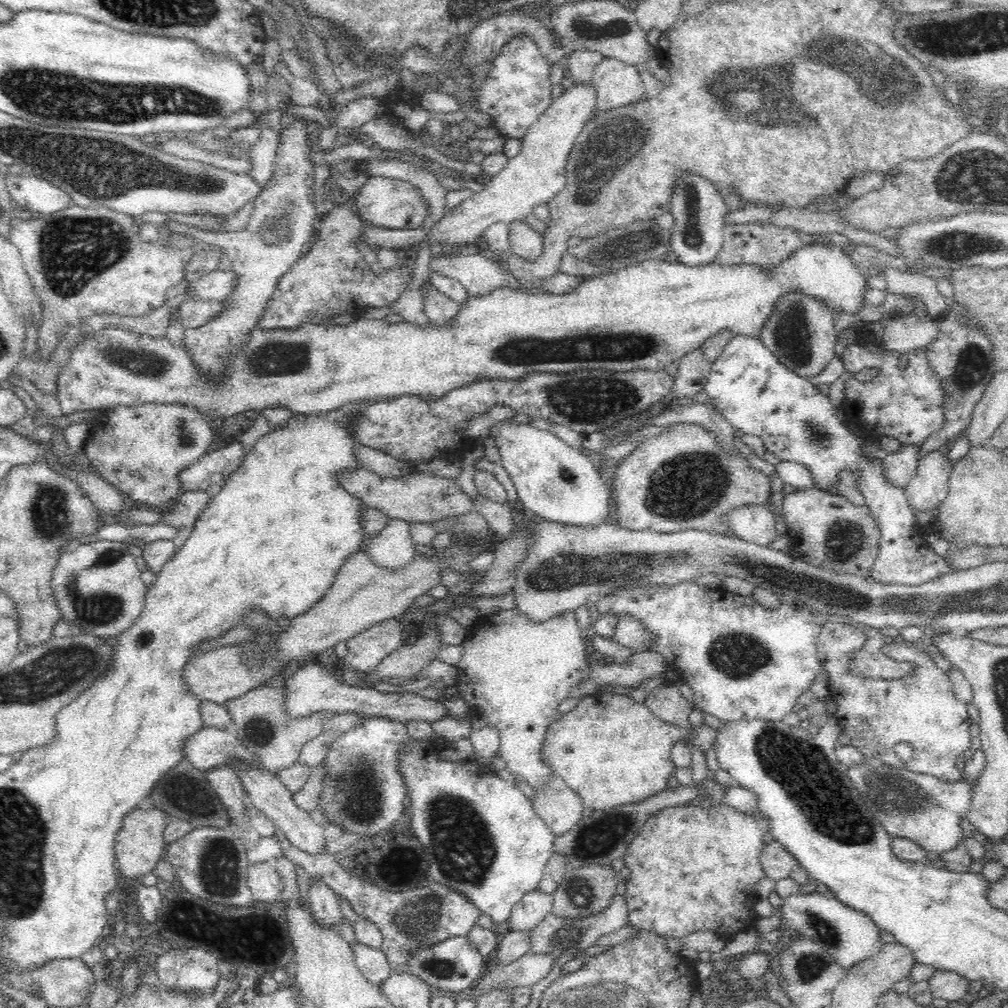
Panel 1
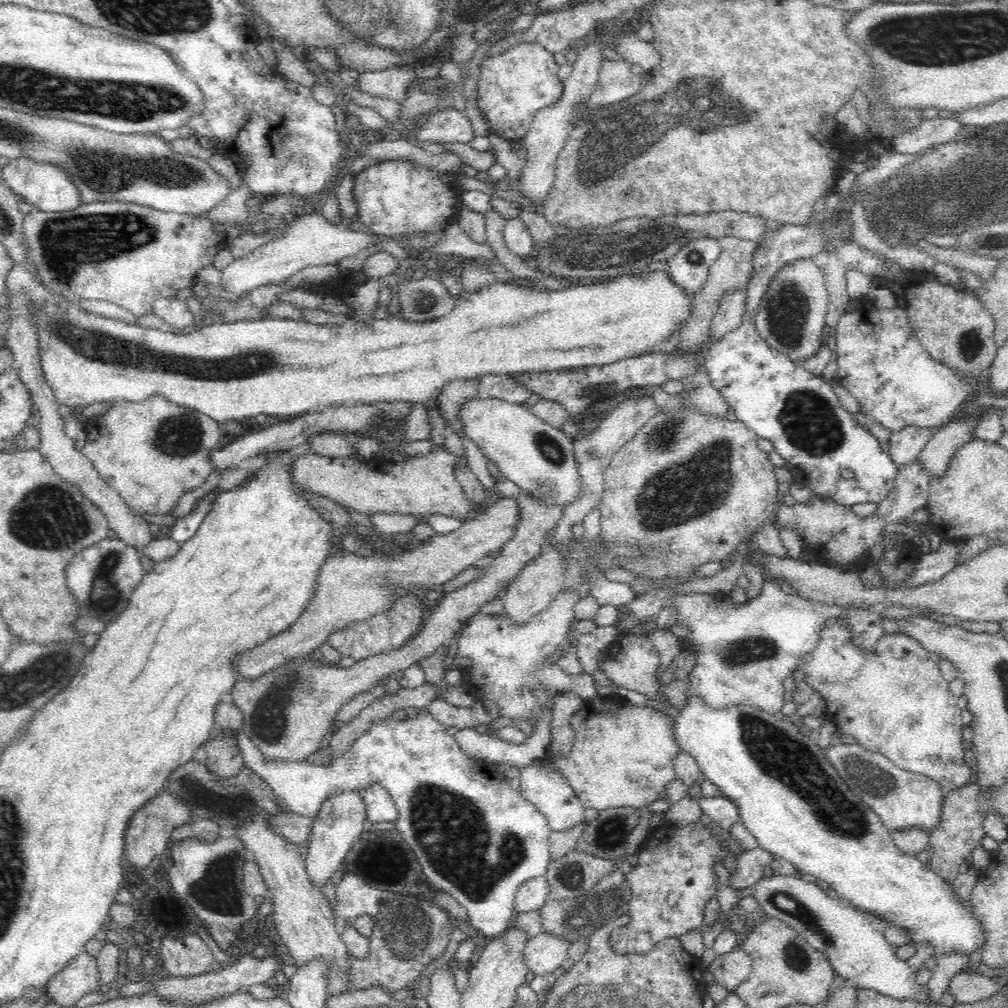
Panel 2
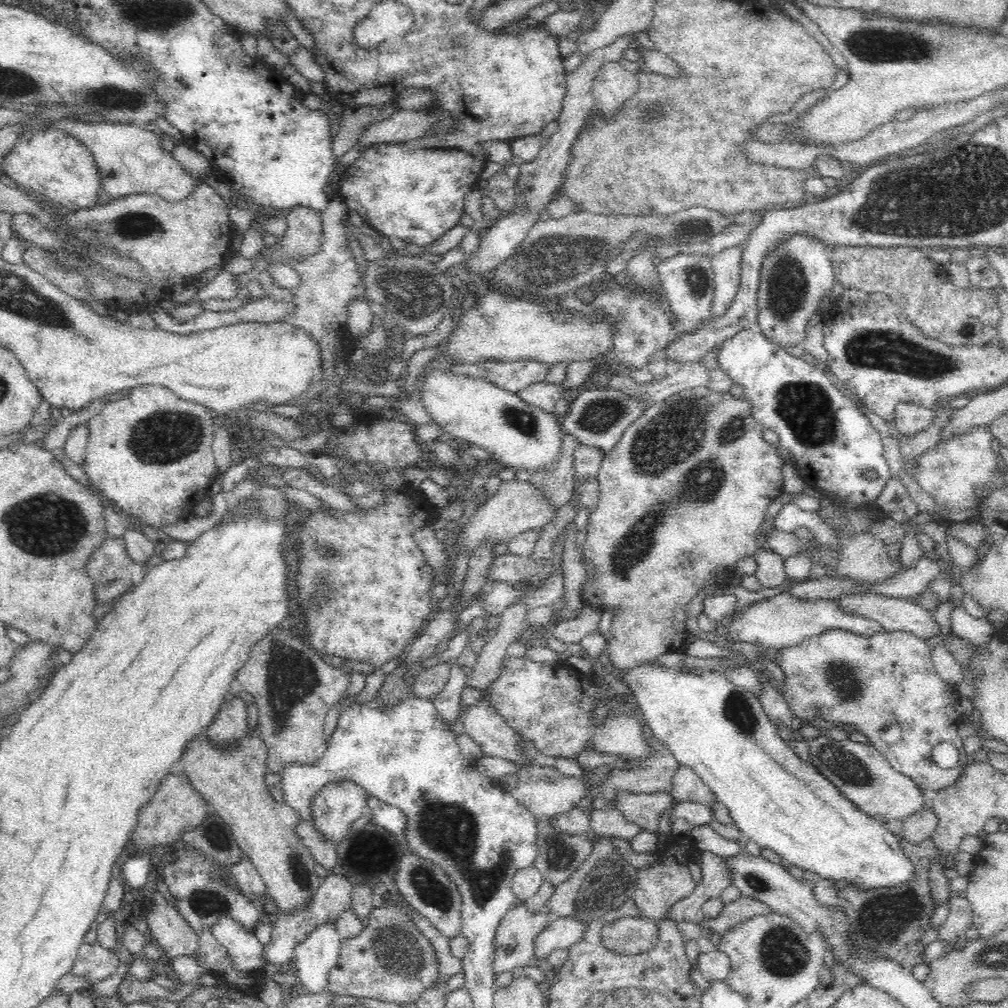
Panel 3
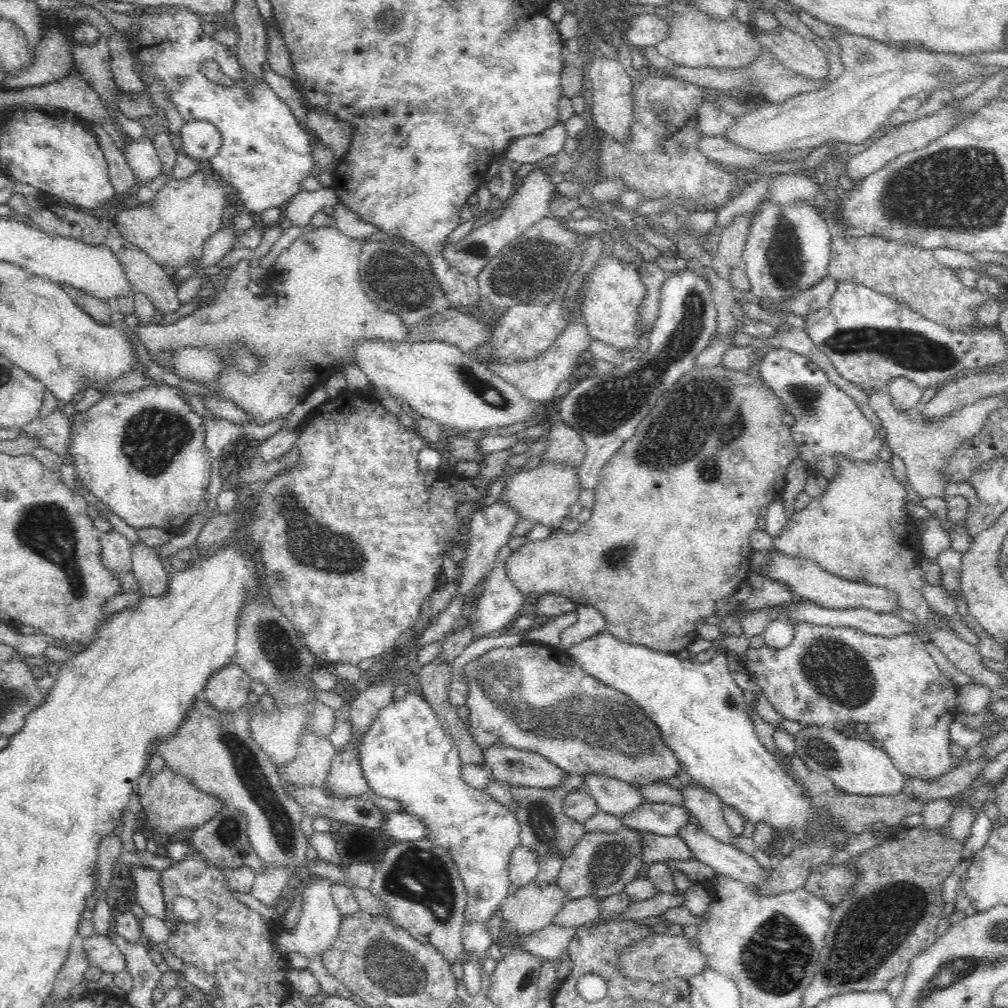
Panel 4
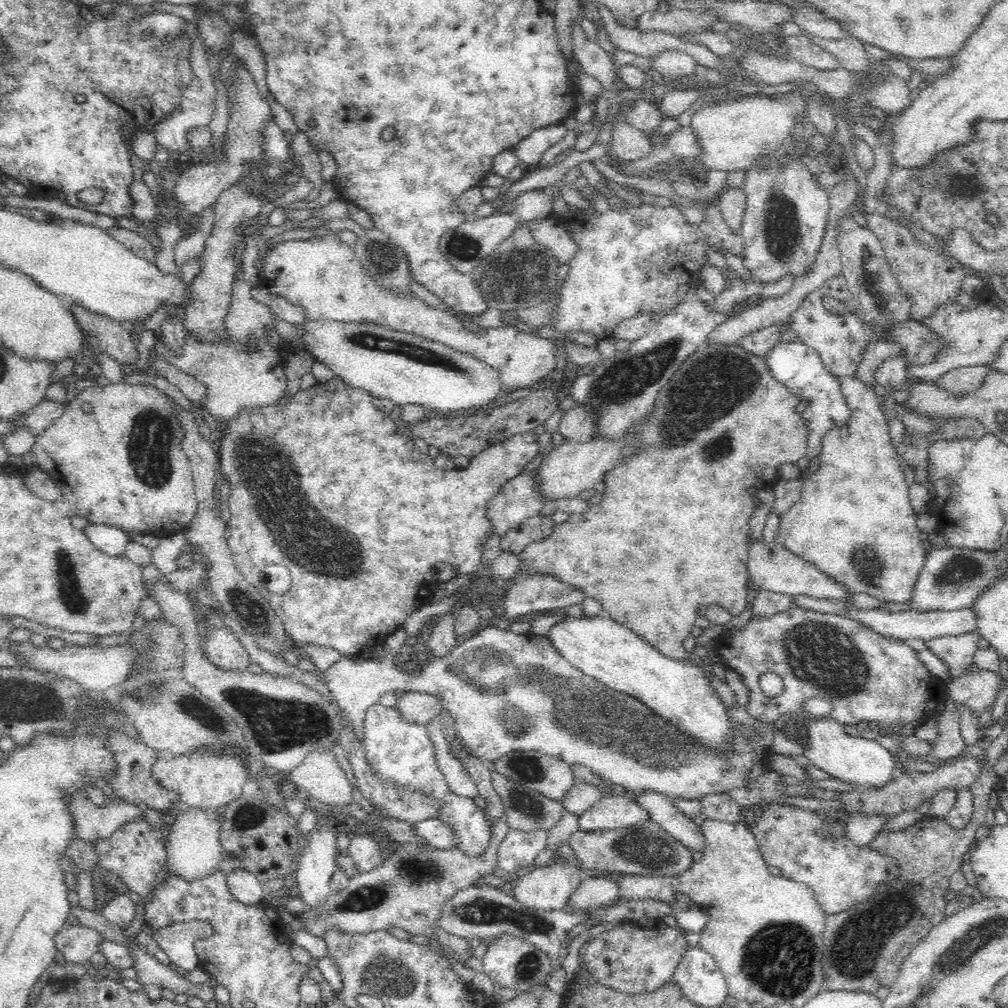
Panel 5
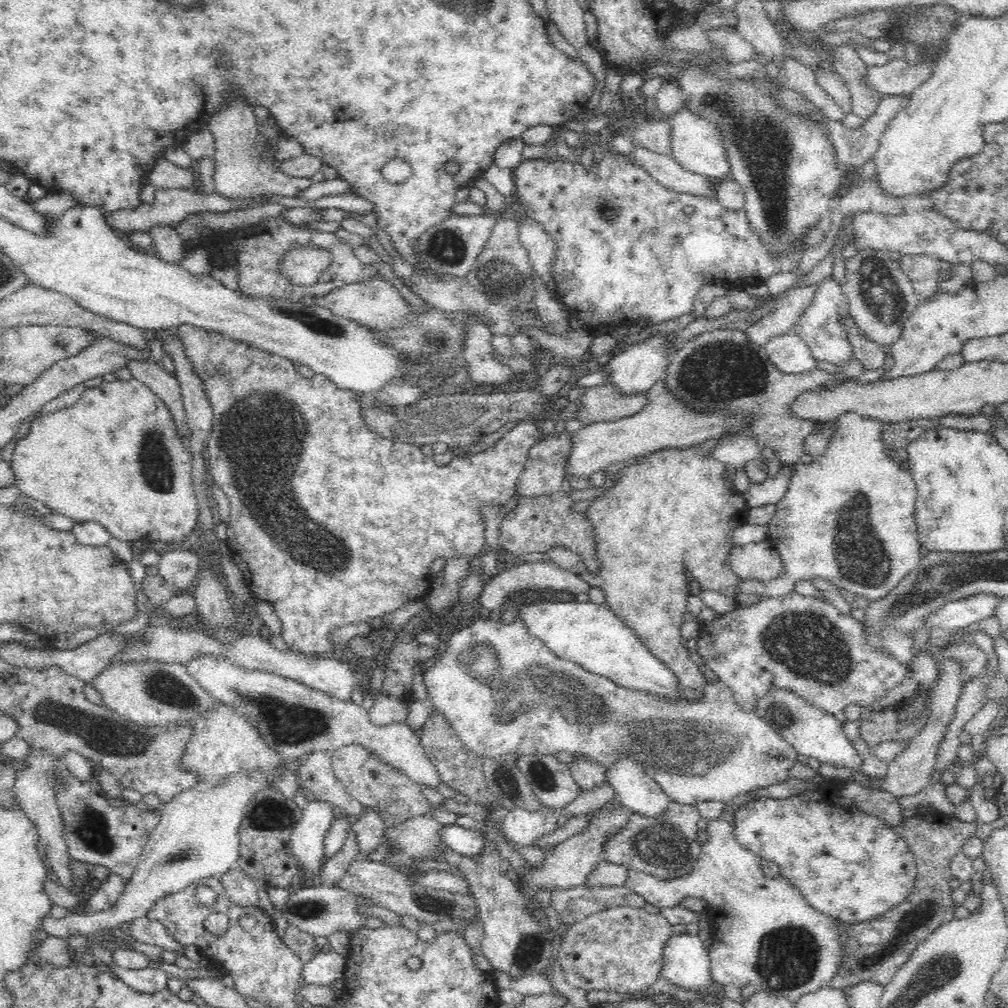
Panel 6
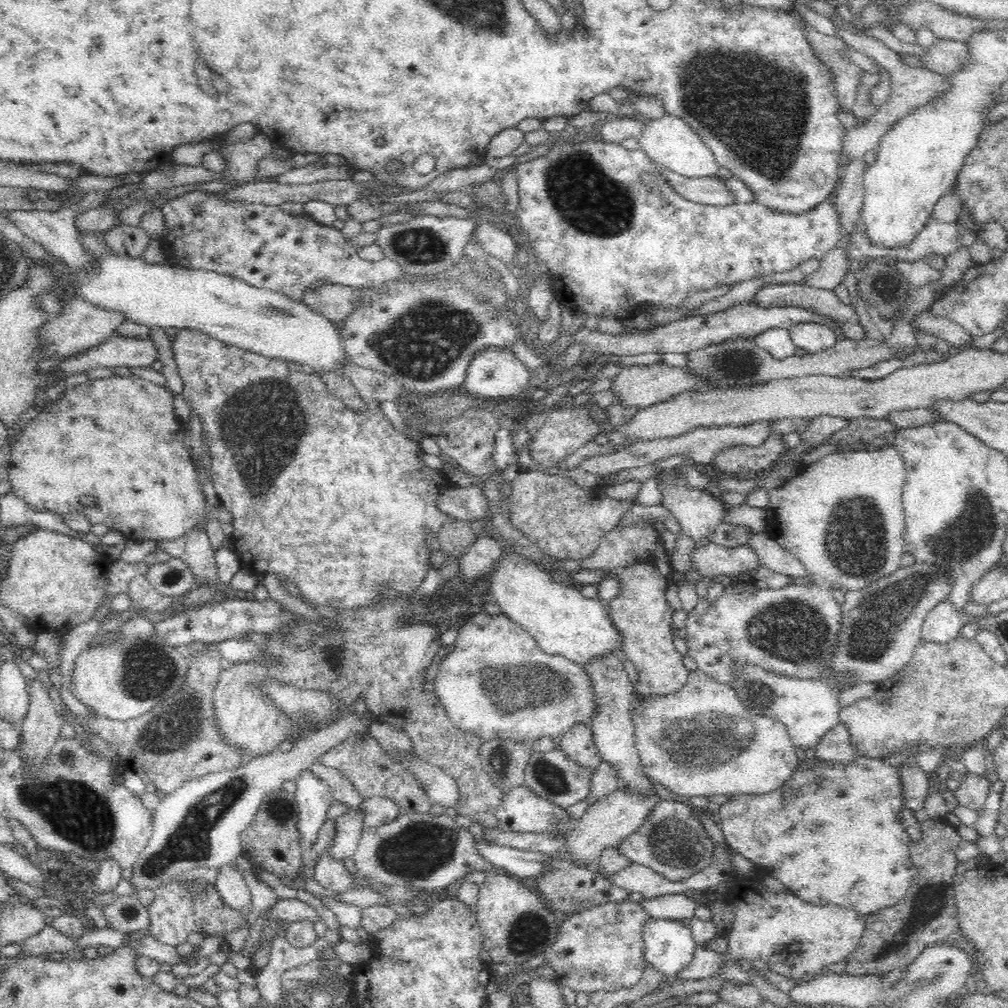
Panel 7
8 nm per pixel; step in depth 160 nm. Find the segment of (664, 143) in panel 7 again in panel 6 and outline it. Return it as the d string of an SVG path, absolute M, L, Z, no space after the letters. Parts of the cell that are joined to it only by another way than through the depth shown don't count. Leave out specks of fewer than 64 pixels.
M682 108L678 113L668 117L671 122L672 156L678 165L693 174L700 174L713 182L723 180L730 172L730 162L727 149L723 142L721 129L716 122L709 122L688 108Z

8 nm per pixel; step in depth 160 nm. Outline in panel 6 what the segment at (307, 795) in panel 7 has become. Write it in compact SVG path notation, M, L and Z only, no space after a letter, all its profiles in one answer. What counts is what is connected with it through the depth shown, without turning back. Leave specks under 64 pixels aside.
M309 796L302 819L291 834L295 857L299 860L302 875L307 883L321 875L324 864L324 840L334 822L337 811L328 802Z

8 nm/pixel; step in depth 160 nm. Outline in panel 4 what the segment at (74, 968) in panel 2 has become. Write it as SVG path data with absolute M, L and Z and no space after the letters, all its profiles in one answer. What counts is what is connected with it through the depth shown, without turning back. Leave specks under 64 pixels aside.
M92 935L84 938L83 950L89 957L90 965L98 966L103 972L122 972L127 968L127 960L108 936Z

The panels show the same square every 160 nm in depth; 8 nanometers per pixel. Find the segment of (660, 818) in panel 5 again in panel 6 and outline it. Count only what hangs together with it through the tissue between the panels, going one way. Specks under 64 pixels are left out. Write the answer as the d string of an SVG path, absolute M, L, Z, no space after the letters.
M627 752L608 768L607 780L620 803L634 813L656 818L668 810L669 796Z

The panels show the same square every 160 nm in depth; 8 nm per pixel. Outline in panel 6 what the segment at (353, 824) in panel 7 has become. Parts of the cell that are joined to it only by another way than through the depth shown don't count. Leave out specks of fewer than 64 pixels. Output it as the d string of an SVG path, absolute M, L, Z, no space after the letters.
M350 828L342 848L330 858L326 858L322 866L320 882L326 886L342 884L354 860L360 857L355 832Z

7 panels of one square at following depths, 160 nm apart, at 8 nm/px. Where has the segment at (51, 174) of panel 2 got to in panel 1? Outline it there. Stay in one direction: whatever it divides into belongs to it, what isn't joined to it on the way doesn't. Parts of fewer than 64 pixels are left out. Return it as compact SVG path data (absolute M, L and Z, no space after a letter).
M10 174L5 184L10 197L29 212L51 215L73 204L68 193L36 176Z

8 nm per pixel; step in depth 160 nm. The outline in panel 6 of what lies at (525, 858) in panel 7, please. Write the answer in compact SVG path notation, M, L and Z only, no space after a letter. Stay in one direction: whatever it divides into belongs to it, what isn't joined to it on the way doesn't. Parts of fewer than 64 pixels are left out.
M448 824L441 828L439 835L443 842L458 854L474 857L485 847L485 840L476 828L465 829L455 824Z

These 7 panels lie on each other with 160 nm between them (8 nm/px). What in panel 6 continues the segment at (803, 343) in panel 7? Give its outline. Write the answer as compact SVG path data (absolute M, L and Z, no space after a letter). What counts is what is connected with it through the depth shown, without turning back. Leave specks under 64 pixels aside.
M833 277L817 282L817 289L812 299L812 304L804 309L802 316L796 321L793 328L804 343L810 347L812 356L817 360L824 360L840 366L852 360L852 345L848 341L848 329L844 325L849 314L849 300L845 289Z

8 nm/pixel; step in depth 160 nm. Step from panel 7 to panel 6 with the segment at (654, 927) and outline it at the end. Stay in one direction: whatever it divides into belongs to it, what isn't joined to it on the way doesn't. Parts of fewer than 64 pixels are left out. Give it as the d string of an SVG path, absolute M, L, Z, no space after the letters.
M673 933L664 944L660 976L686 990L711 992L713 982L708 954L708 942L703 941L698 934Z

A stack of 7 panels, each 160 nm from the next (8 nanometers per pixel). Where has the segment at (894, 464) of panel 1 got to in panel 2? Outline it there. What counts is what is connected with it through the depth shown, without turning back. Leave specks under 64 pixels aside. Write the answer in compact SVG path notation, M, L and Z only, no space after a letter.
M914 424L906 426L891 434L889 449L886 452L898 468L910 466L936 431L937 429L922 428Z

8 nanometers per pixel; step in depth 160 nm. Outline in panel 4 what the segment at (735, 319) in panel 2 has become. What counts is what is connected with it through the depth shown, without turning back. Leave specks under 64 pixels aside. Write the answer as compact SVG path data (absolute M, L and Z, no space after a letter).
M746 213L736 217L733 222L724 227L721 232L721 241L712 256L712 267L717 275L730 281L732 268L744 266L743 253L748 240L750 222Z

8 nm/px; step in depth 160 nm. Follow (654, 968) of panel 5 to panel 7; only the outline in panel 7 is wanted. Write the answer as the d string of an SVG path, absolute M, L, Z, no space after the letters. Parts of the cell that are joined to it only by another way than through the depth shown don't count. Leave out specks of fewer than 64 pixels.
M608 902L559 920L559 933L554 944L544 952L547 964L556 971L556 980L574 991L614 992L632 988L640 982L647 960L644 956L644 926L651 916L640 903Z

